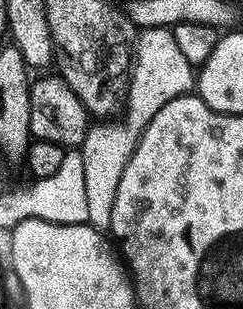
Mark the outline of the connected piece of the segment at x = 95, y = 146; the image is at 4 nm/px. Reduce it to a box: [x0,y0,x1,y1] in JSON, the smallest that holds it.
[81,28,197,231]

